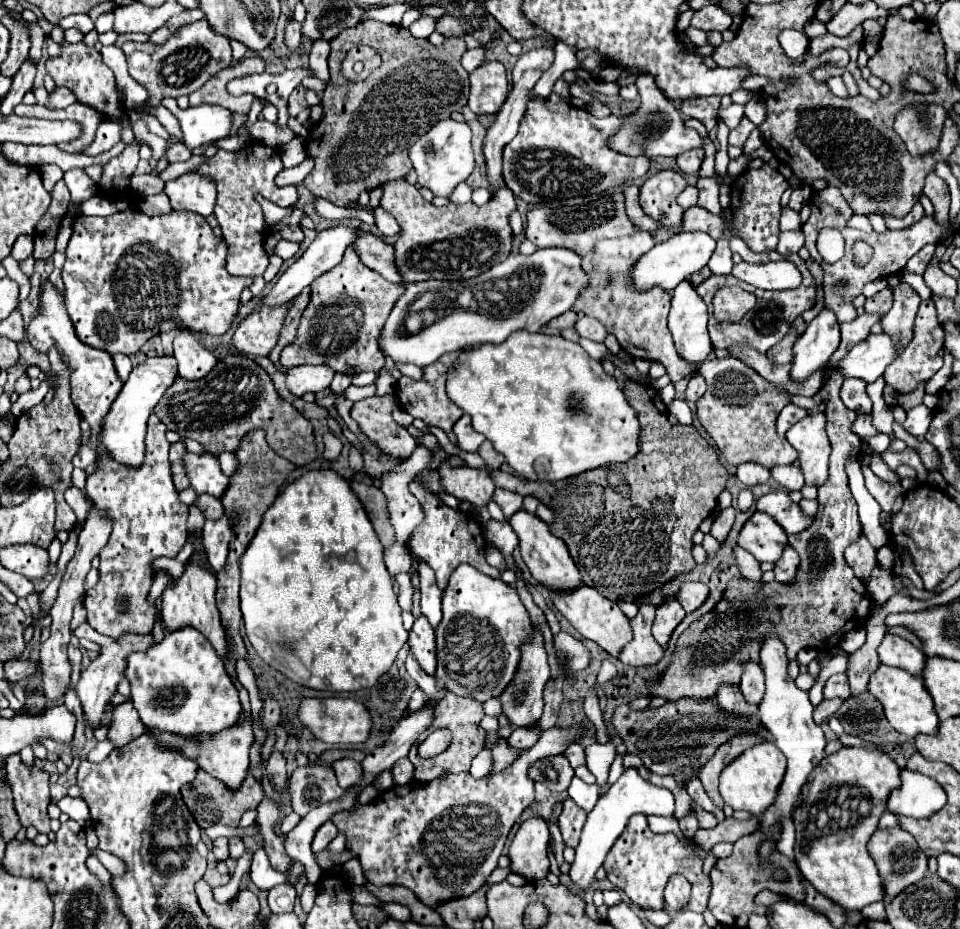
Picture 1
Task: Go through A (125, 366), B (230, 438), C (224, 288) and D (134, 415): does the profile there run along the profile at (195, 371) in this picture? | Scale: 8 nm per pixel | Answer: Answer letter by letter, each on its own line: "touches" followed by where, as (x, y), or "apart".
A: apart
B: touches (201, 377)
C: touches (188, 329)
D: touches (177, 364)

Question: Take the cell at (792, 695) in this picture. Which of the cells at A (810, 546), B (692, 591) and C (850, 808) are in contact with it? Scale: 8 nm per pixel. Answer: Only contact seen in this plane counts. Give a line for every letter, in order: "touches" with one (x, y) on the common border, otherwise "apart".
A: touches (779, 638)
B: apart
C: touches (812, 770)

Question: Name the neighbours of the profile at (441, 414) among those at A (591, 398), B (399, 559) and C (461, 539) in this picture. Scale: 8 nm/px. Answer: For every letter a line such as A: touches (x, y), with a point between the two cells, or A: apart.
A: touches (445, 386)
B: apart
C: apart

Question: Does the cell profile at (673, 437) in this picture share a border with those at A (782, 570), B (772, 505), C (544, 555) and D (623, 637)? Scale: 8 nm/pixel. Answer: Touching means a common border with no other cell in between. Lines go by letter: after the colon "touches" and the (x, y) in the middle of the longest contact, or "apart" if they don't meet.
A: apart
B: apart
C: touches (568, 553)
D: touches (601, 593)

